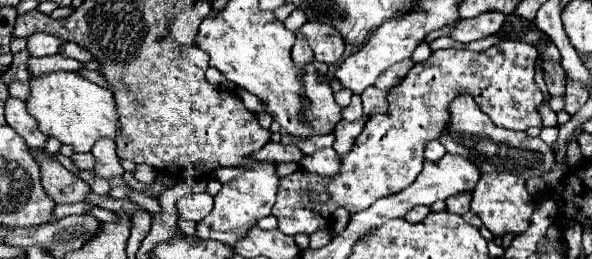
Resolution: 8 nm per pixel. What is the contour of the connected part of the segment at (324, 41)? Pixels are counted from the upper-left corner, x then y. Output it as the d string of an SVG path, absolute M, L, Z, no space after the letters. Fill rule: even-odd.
M306 22L300 32L304 32L310 48L314 50L314 58L324 64L336 64L344 54L344 40L332 24Z

